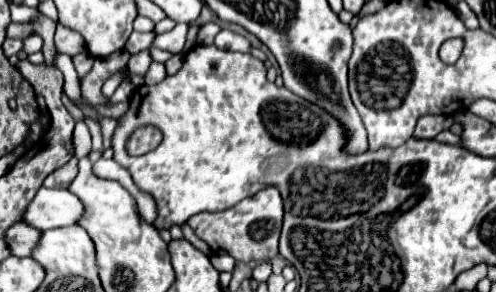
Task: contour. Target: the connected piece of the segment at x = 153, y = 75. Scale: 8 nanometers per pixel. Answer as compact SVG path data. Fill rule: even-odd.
M153 61L147 71L144 80L146 85L155 85L160 83L167 76L165 65L160 62Z

